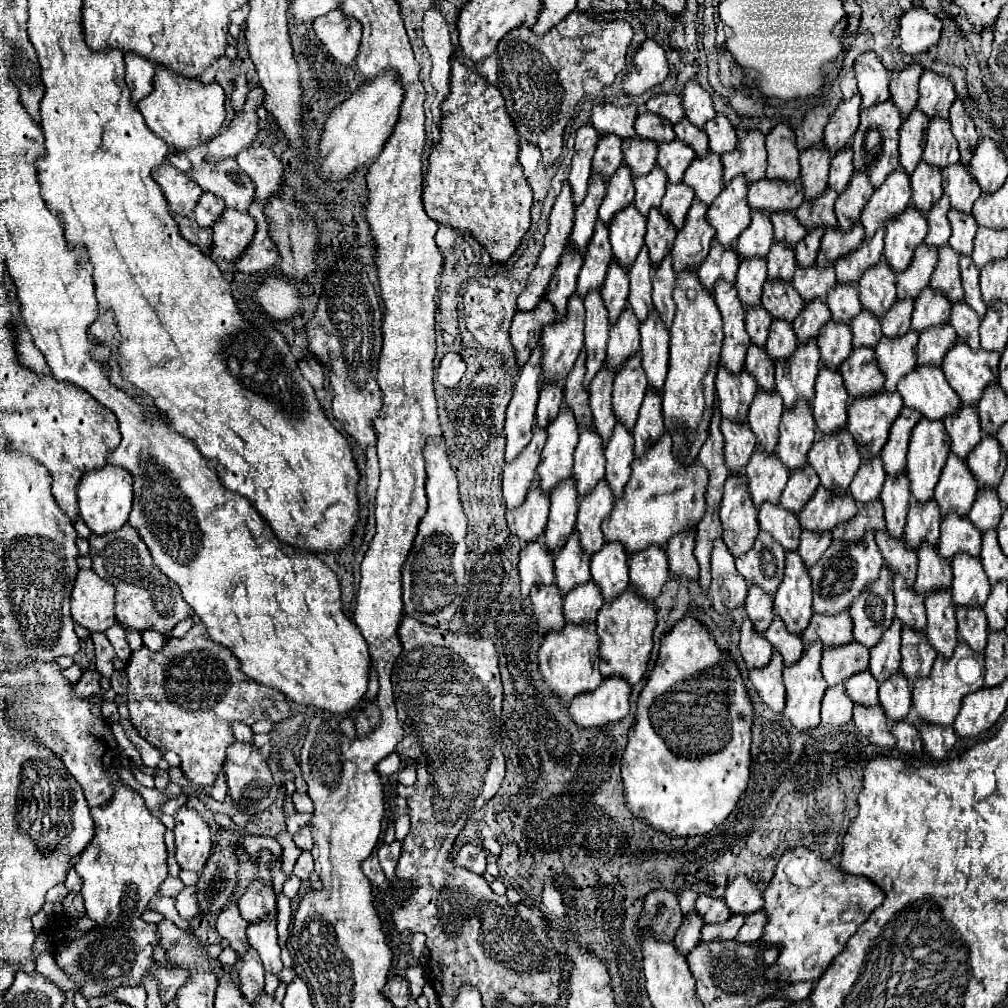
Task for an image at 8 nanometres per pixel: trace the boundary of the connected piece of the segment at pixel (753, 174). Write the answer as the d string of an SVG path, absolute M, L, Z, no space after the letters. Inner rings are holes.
M744 130L738 136L734 152L722 154L724 182L738 174L744 174L748 182L762 180L766 176L766 148L764 134L760 130Z

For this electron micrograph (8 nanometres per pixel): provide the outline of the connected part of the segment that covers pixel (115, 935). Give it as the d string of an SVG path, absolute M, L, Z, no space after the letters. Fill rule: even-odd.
M114 784L110 804L92 808L92 818L96 826L94 838L74 868L82 878L80 894L84 898L86 916L92 918L96 926L86 938L60 946L56 962L80 984L80 992L88 1000L118 986L138 986L148 972L154 972L160 982L162 1004L168 1004L178 988L186 984L186 972L182 972L182 968L166 970L154 966L152 950L158 944L158 928L156 924L140 920L140 914L168 876L164 824L148 812L142 796L134 788L122 784Z

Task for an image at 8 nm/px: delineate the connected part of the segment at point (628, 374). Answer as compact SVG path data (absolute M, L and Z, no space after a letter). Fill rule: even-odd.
M636 352L636 356L630 356L614 378L614 414L628 430L632 430L636 424L638 410L648 388L646 374L642 372L640 362L642 356L640 352Z

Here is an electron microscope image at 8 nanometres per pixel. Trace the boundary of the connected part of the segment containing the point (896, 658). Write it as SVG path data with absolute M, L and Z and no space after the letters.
M894 618L890 628L882 634L880 644L870 650L870 672L878 682L888 680L896 670L900 670L900 632L902 624Z

